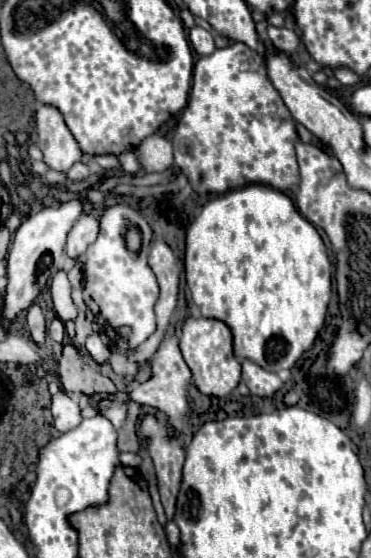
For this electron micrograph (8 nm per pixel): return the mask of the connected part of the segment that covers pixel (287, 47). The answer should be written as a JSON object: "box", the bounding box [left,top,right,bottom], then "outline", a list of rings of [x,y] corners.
{"box":[268,26,298,54],"outline":[[[268,26],[268,38],[272,40],[274,48],[280,50],[280,52],[286,52],[286,54],[292,54],[294,50],[298,50],[298,36],[294,30],[288,30],[288,28],[276,28],[276,26]]]}

